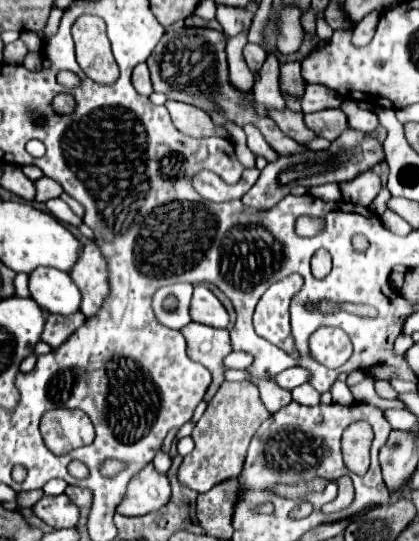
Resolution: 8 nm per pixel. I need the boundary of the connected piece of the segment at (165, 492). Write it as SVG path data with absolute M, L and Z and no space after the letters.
M146 465L128 485L126 499L118 505L118 513L126 517L140 517L162 509L170 501L170 483L156 473L154 465Z

